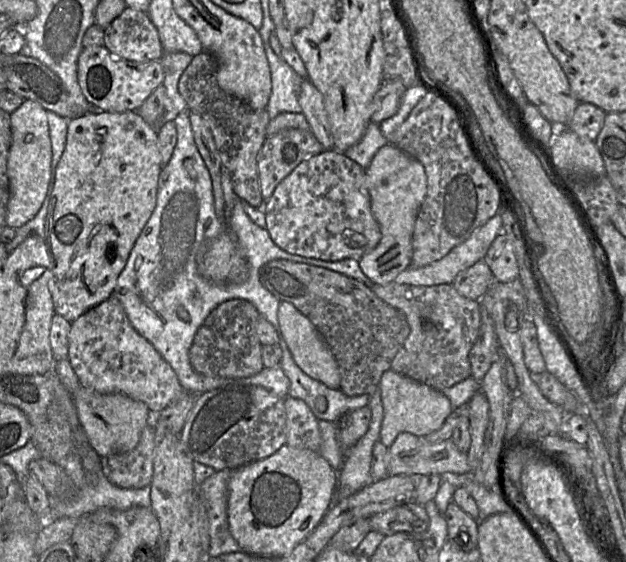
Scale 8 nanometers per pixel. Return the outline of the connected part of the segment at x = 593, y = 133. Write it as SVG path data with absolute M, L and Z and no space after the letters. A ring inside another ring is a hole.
M580 102L567 128L576 134L595 141L603 128L607 113L594 104Z

